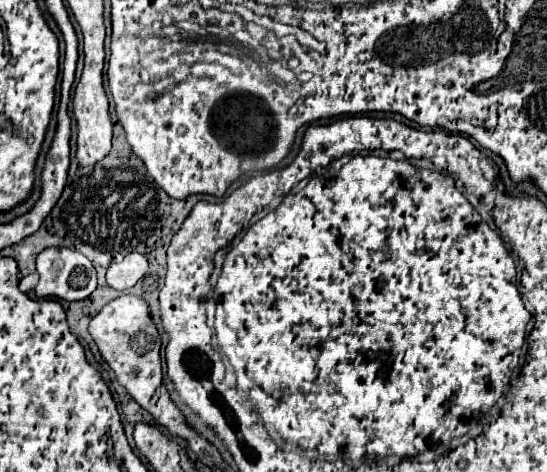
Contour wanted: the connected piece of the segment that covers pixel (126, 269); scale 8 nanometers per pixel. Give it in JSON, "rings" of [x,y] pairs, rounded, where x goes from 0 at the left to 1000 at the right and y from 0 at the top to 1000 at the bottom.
{"rings":[[[234,536],[219,557],[205,557],[194,578],[194,595],[212,617],[241,612],[271,574],[271,553],[260,536]]]}

